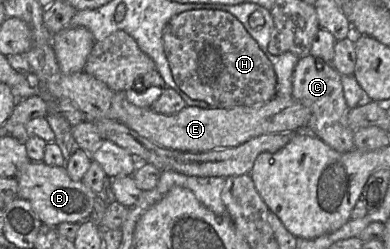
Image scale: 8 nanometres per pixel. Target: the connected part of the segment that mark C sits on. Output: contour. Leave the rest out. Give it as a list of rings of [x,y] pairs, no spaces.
[[[311,54],[299,58],[292,75],[292,96],[310,110],[310,119],[305,127],[309,133],[338,152],[355,149],[354,131],[347,126],[350,108],[344,98],[341,74],[332,65]]]

